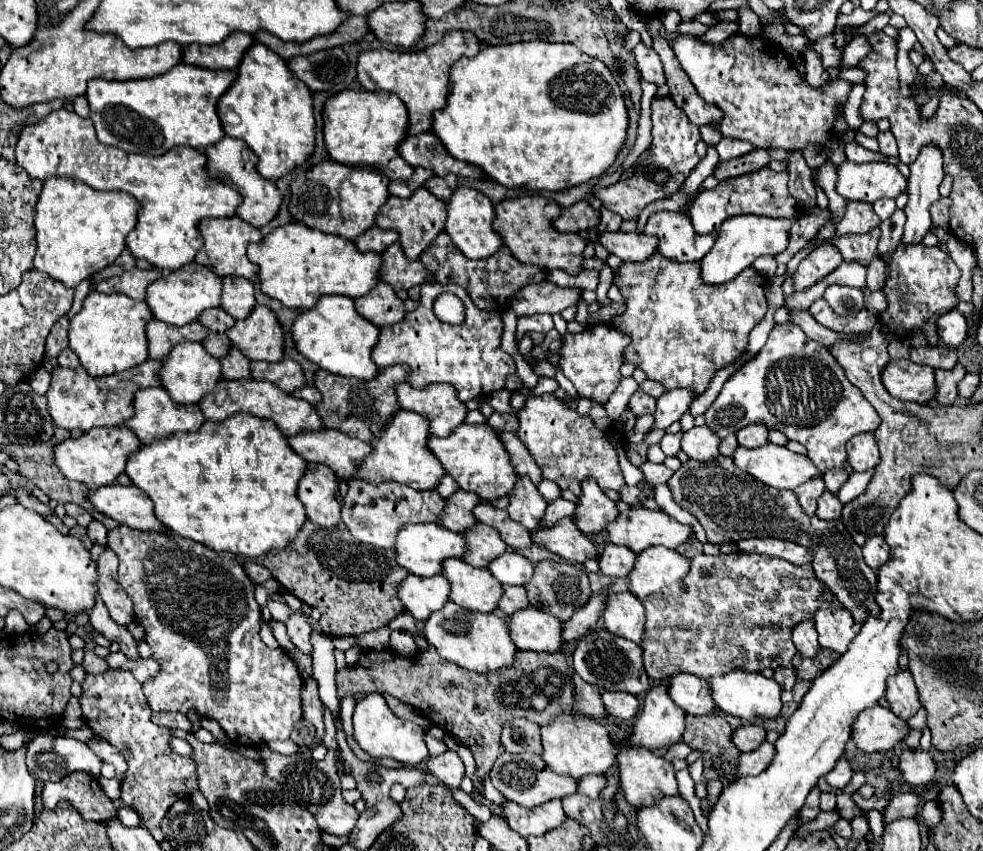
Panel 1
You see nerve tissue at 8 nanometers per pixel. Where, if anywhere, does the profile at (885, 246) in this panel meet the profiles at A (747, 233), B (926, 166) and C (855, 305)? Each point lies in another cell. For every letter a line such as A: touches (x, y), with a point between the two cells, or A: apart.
A: apart
B: touches (904, 225)
C: apart

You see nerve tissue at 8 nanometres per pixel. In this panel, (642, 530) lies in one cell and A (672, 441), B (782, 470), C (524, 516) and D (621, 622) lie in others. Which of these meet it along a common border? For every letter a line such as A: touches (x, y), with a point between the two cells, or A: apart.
A: apart
B: apart
C: apart
D: apart

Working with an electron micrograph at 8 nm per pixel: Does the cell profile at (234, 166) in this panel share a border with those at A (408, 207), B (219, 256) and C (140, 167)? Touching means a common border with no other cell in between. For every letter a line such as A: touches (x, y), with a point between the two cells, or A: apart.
A: apart
B: touches (246, 221)
C: touches (236, 191)

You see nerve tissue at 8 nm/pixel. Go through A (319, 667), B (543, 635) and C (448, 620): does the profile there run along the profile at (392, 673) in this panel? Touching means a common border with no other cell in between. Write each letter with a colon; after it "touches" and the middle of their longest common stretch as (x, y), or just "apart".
A: touches (336, 686)
B: touches (539, 651)
C: touches (469, 669)

